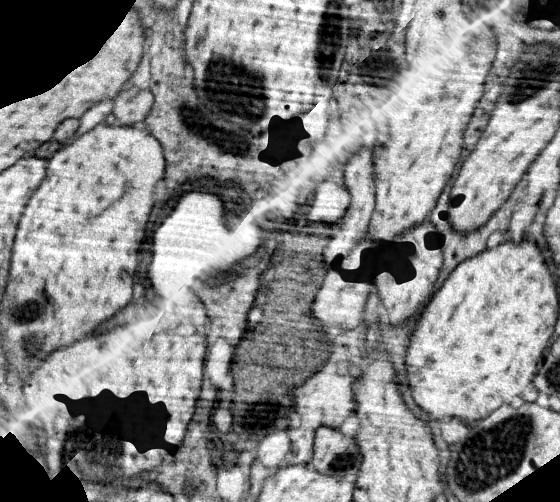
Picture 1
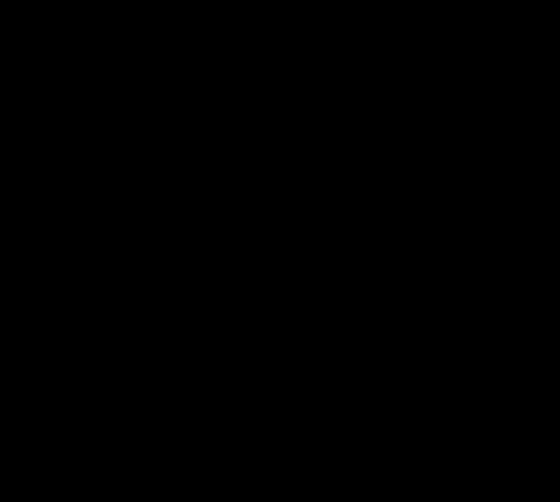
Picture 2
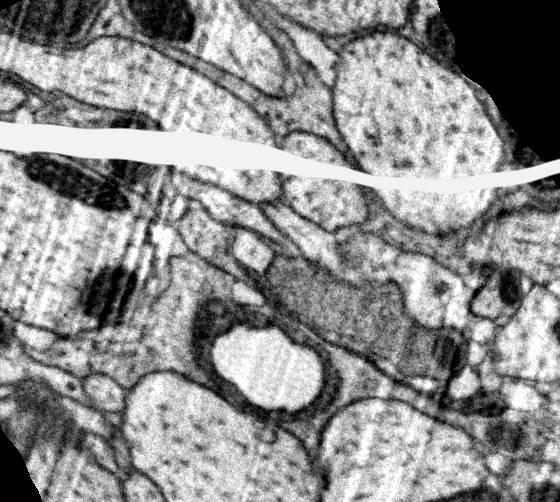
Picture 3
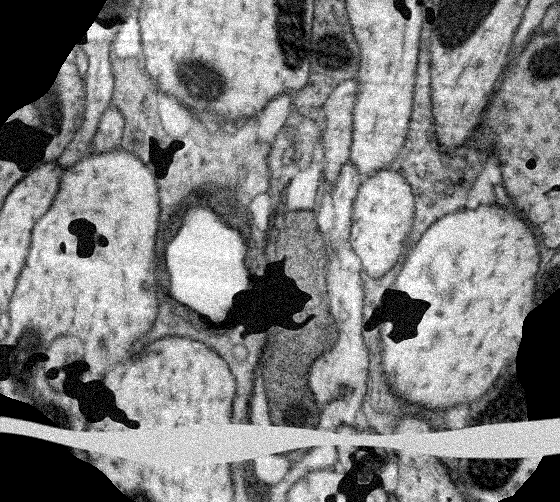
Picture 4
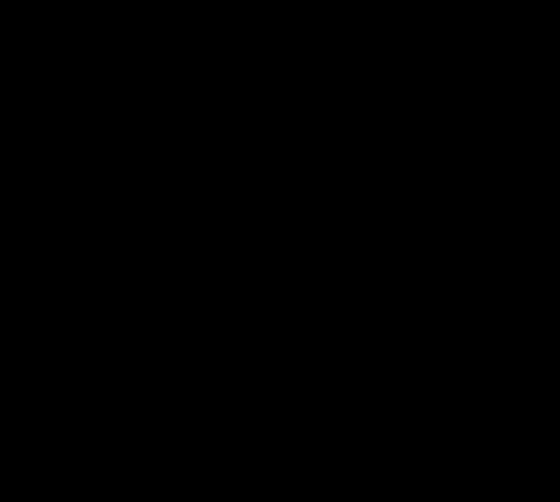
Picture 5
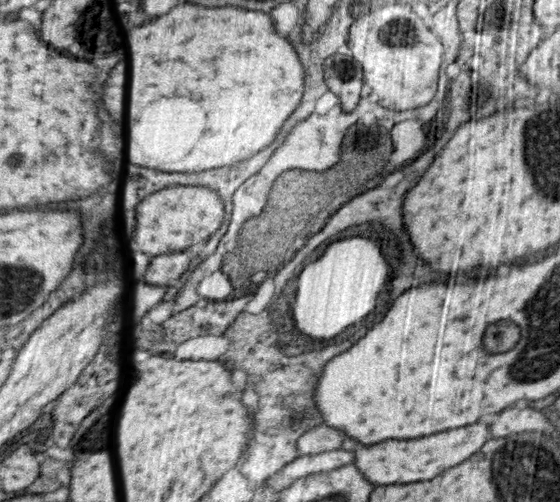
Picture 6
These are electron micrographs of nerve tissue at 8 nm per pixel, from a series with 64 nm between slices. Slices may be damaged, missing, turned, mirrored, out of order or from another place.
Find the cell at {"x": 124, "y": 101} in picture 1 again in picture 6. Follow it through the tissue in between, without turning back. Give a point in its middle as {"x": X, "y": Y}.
{"x": 323, "y": 438}

